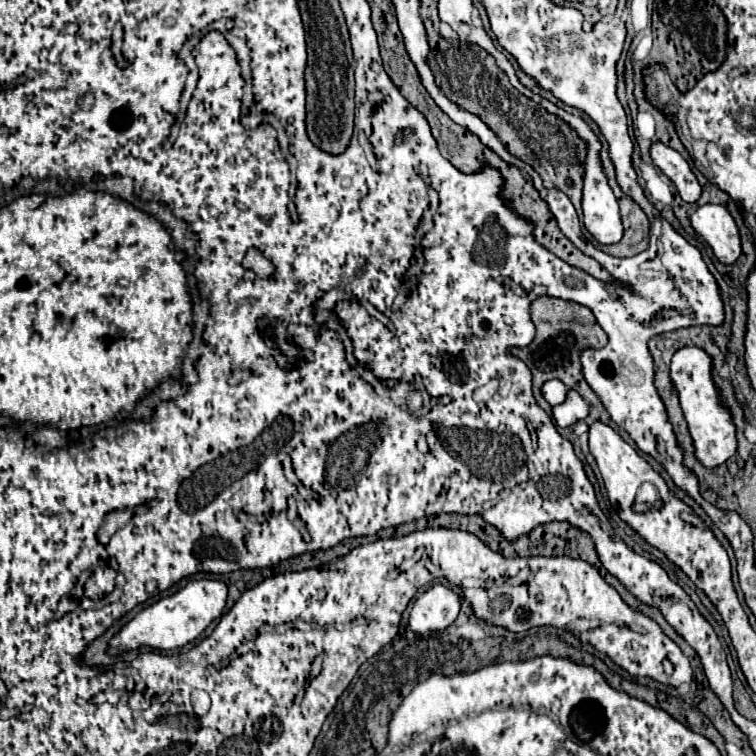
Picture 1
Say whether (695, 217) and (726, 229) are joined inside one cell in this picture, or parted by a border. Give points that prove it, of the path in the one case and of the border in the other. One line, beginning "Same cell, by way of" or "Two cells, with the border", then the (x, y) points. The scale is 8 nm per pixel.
Same cell, by way of (705, 222)

